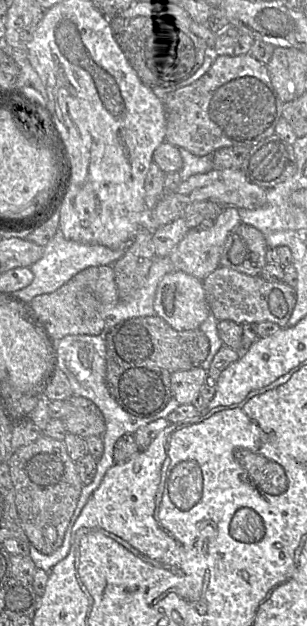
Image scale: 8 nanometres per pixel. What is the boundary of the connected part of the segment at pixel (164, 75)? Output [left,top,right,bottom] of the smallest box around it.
[109,16,209,88]

